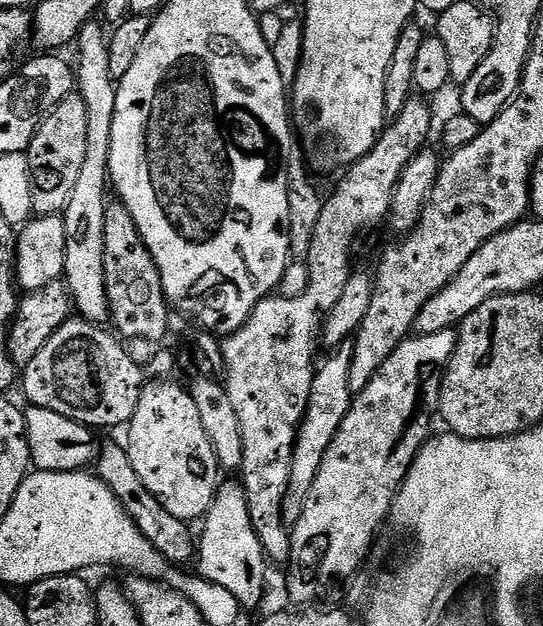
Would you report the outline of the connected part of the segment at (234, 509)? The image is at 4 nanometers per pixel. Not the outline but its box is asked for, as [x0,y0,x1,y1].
[197,482,269,608]

